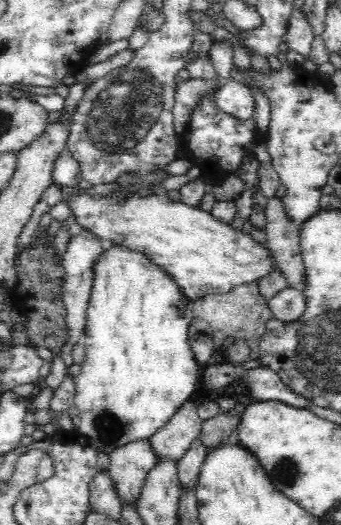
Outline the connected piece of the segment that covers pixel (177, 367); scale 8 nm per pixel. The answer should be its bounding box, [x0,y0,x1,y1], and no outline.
[74,242,202,454]

